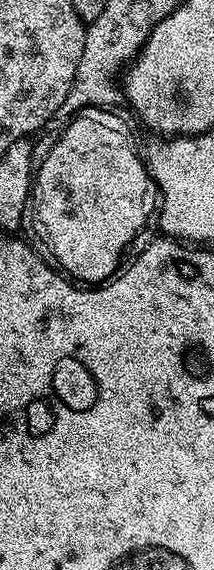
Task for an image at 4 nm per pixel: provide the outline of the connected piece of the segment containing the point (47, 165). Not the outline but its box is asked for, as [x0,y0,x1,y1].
[30,107,158,287]

